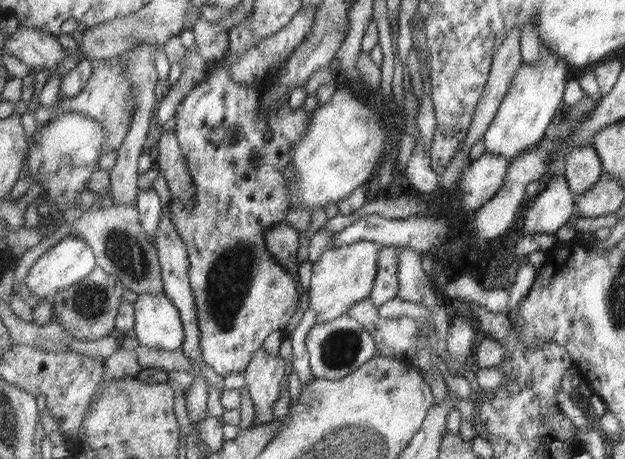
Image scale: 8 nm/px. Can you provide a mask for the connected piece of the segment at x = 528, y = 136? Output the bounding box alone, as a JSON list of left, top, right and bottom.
[484,48,569,160]

